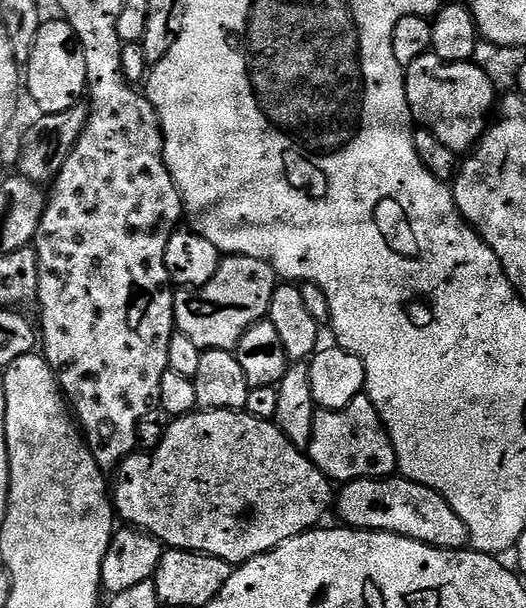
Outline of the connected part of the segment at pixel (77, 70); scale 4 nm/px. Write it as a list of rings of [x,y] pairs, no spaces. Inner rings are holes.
[[[63,19],[56,20],[46,20],[42,24],[23,77],[30,99],[41,108],[42,114],[67,111],[87,93],[87,63],[83,59],[81,45],[68,23]]]

